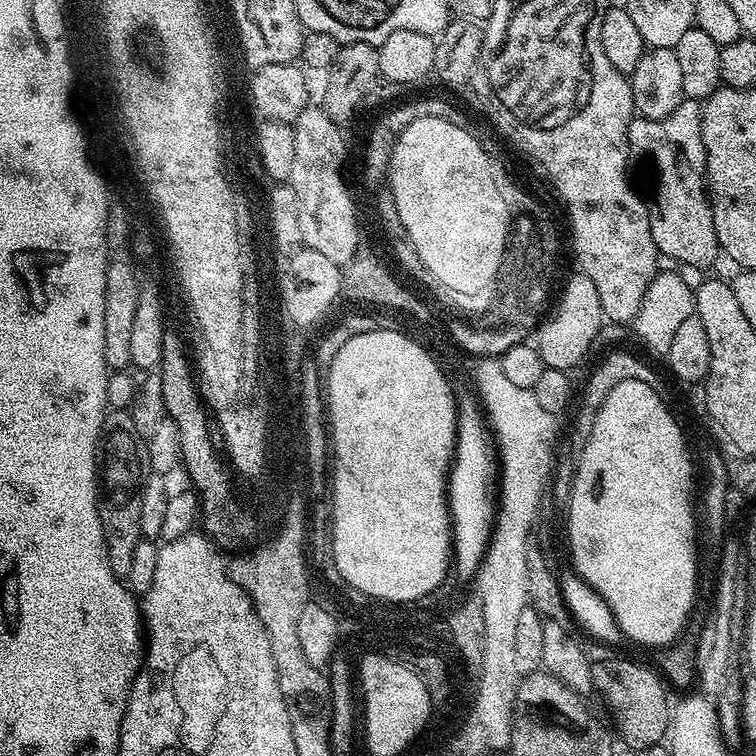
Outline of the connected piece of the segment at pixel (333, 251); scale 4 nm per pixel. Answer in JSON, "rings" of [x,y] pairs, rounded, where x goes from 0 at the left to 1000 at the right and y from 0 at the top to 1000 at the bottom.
{"rings":[[[410,140],[388,163],[389,208],[381,241],[394,259],[394,304],[401,324],[430,337],[444,351],[464,348],[476,323],[471,272],[451,230],[458,190],[446,160]]]}

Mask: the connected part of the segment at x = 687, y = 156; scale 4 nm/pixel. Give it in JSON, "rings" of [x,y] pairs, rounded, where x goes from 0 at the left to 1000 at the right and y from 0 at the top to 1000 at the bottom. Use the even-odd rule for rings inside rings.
{"rings":[[[906,130],[881,156],[839,156],[831,168],[833,233],[857,271],[860,310],[868,332],[874,340],[885,339],[910,354],[937,354],[955,339],[934,247],[937,216],[926,171],[926,144],[922,134]]]}

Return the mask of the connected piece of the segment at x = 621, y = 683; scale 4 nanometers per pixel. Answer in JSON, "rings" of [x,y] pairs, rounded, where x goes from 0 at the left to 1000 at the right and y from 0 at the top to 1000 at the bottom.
{"rings":[[[828,870],[796,873],[784,877],[782,884],[784,914],[796,918],[821,979],[843,995],[851,995],[864,984],[874,983],[882,975],[888,959],[882,909],[877,898],[864,885],[860,886]]]}

